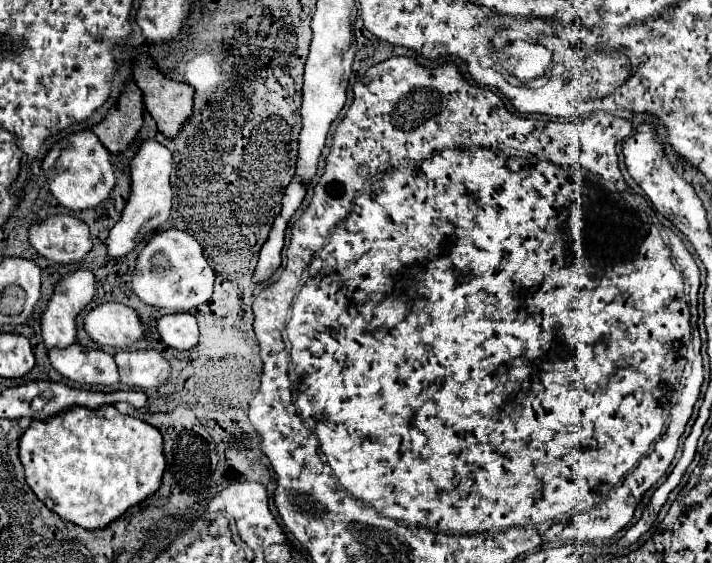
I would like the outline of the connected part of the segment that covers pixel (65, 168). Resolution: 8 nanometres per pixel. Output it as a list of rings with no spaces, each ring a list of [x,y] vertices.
[[[91,130],[69,134],[67,144],[63,148],[61,142],[55,142],[53,148],[45,154],[41,170],[47,176],[51,194],[69,210],[85,210],[99,206],[105,198],[109,198],[115,184],[113,166],[109,162],[109,150]]]

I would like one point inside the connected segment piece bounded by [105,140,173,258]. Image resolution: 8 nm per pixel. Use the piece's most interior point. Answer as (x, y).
(149, 203)

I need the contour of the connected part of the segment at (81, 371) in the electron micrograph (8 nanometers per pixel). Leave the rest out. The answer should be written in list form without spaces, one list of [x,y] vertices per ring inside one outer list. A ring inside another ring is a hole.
[[[73,344],[67,350],[49,350],[53,368],[79,384],[117,384],[119,372],[111,354]]]

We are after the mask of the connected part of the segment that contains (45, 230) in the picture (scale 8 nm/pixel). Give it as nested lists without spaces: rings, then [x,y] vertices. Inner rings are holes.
[[[57,214],[35,222],[27,234],[37,254],[59,264],[79,262],[91,250],[87,224],[69,214]]]

